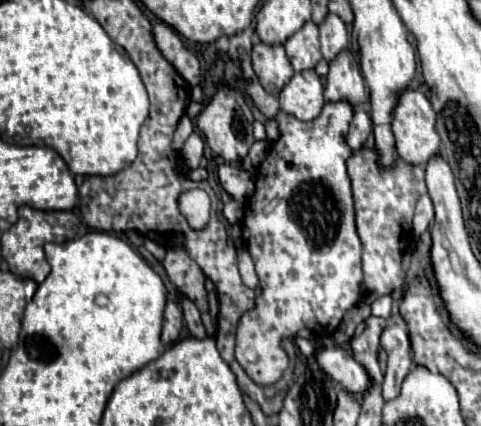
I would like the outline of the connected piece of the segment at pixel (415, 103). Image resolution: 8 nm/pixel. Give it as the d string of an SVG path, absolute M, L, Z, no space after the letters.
M407 89L397 107L395 107L395 115L393 115L393 135L397 139L397 155L399 159L403 159L405 163L411 165L427 165L427 161L431 157L435 157L441 149L441 139L435 131L435 111L429 103L429 99L419 93L419 91L411 91Z

